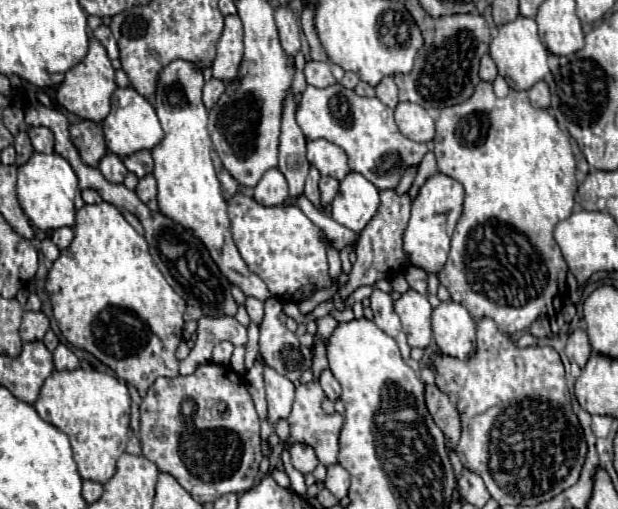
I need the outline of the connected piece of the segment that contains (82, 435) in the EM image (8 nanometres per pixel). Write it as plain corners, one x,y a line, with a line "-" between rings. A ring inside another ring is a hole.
54,370
34,402
36,412
70,436
74,460
84,480
106,484
116,472
116,460
126,450
130,430
130,394
124,382
98,370

